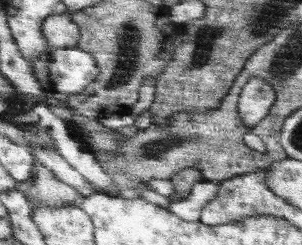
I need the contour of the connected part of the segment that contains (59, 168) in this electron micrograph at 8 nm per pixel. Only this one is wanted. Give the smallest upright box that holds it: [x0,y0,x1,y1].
[31,146,97,197]

